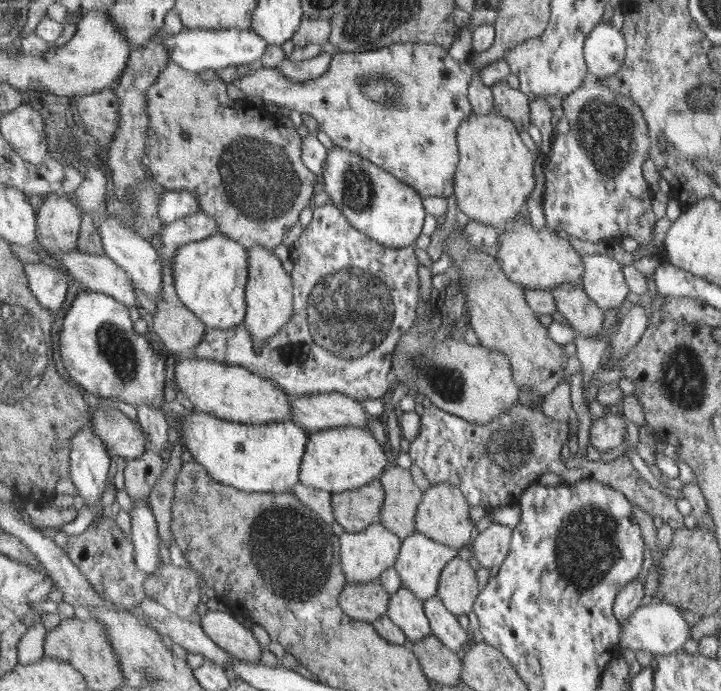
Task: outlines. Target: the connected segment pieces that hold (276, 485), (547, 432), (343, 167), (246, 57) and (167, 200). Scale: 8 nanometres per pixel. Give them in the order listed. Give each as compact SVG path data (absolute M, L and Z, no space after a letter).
M209 413L181 417L175 424L179 440L209 474L220 483L246 493L284 493L293 491L301 480L301 465L310 434L295 421L269 424L227 422Z
M517 402L516 406L505 410L499 418L489 424L469 422L456 414L432 405L424 409L421 420L421 432L412 442L410 457L414 464L422 469L429 484L451 483L460 487L468 499L470 506L513 506L519 505L522 494L533 485L545 472L554 472L567 483L583 480L583 472L579 468L567 468L559 458L563 446L569 438L569 421L559 422L548 418L541 410Z
M333 144L328 149L328 159L324 165L324 192L329 196L329 201L335 203L344 211L353 227L361 230L370 238L388 247L401 248L415 245L415 240L423 232L425 224L425 208L423 208L423 196L400 178L380 168L376 163L362 158L359 154Z
M183 27L178 34L163 34L163 41L169 47L170 60L194 73L205 69L215 69L219 72L233 66L242 66L245 69L247 64L251 64L255 60L262 60L265 50L270 45L252 28L219 30L195 28L195 30L189 30L189 28Z
M168 191L161 196L159 214L164 224L188 217L201 211L197 194L188 191Z

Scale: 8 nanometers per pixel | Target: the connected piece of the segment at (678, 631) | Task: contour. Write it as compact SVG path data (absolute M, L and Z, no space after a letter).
M648 601L632 615L632 618L621 624L621 647L633 651L636 655L645 651L655 656L674 653L690 639L689 624L681 616L681 611L675 605Z

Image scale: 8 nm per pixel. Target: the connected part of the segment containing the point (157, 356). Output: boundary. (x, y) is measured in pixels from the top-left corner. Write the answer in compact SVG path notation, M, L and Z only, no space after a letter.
M81 289L64 316L60 331L60 358L70 377L86 391L106 398L105 403L111 405L121 400L136 408L145 403L161 409L168 388L165 385L165 376L168 376L165 374L165 359L161 352L151 348L148 335L135 332L133 323L129 306L121 300L105 293Z

